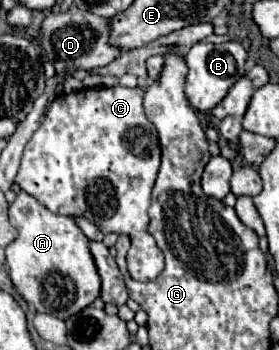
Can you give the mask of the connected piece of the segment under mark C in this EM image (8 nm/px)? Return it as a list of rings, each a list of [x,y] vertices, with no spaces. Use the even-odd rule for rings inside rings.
[[[84,88],[72,94],[60,94],[50,104],[42,126],[34,132],[32,140],[24,148],[16,184],[34,196],[42,206],[62,216],[84,216],[94,222],[104,234],[128,234],[131,245],[127,252],[127,268],[130,276],[140,282],[154,280],[164,264],[162,252],[154,244],[148,232],[148,208],[154,180],[160,170],[160,140],[154,124],[146,118],[142,88]]]

